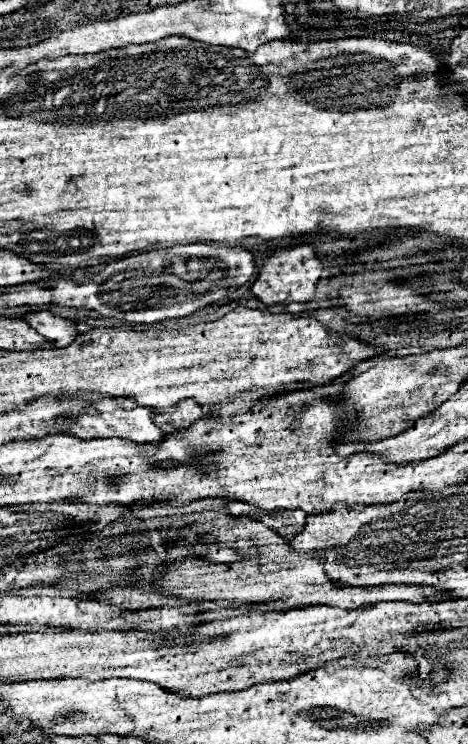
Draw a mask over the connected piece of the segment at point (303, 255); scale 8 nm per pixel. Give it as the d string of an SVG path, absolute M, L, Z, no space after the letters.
M297 245L293 249L275 251L259 269L259 277L251 287L253 295L261 299L265 305L277 303L293 303L293 301L311 301L315 295L317 281L321 279L323 263L319 261L317 253L309 245Z

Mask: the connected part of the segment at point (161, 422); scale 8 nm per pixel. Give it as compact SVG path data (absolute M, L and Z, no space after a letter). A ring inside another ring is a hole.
M192 398L181 401L178 405L154 411L154 422L161 428L179 429L187 427L201 418L201 406Z

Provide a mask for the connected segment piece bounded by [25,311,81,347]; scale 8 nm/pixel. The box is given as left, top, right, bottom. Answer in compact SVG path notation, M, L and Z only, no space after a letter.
M37 311L37 313L27 313L25 321L37 329L37 333L41 333L43 337L47 337L55 347L65 347L71 341L75 341L75 337L81 333L75 327L75 321L57 317L49 311Z

